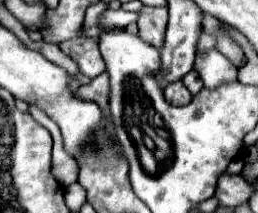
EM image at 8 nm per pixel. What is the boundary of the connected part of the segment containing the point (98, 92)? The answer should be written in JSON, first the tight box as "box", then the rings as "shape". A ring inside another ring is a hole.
{"box":[78,72,110,114],"shape":[[[106,72],[96,76],[90,84],[84,84],[78,88],[78,96],[86,100],[94,100],[96,104],[100,104],[100,108],[104,108],[106,114],[108,114],[108,92],[110,92],[110,82]]]}

